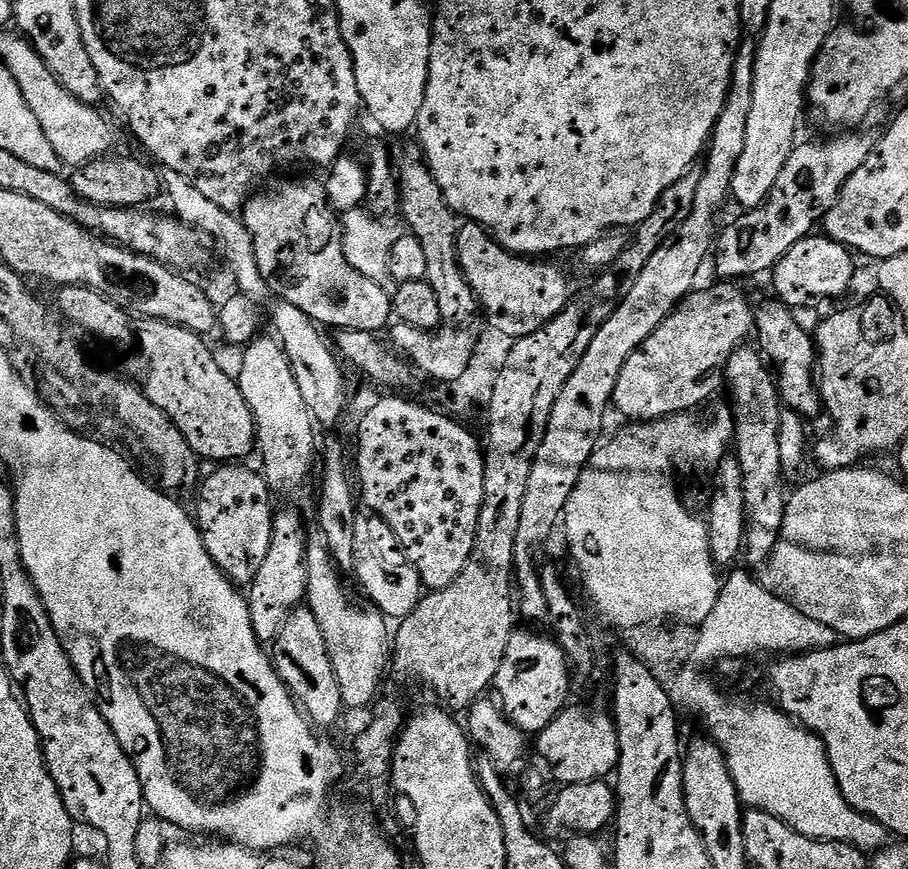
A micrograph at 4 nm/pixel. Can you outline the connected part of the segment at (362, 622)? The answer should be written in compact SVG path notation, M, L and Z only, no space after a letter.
M309 547L305 553L307 566L307 609L314 614L326 643L327 654L334 666L334 678L338 678L340 702L345 709L364 708L376 696L380 679L390 664L392 654L392 632L387 619L376 608L362 609L350 604L346 590L340 580L341 573L329 557L327 549Z

